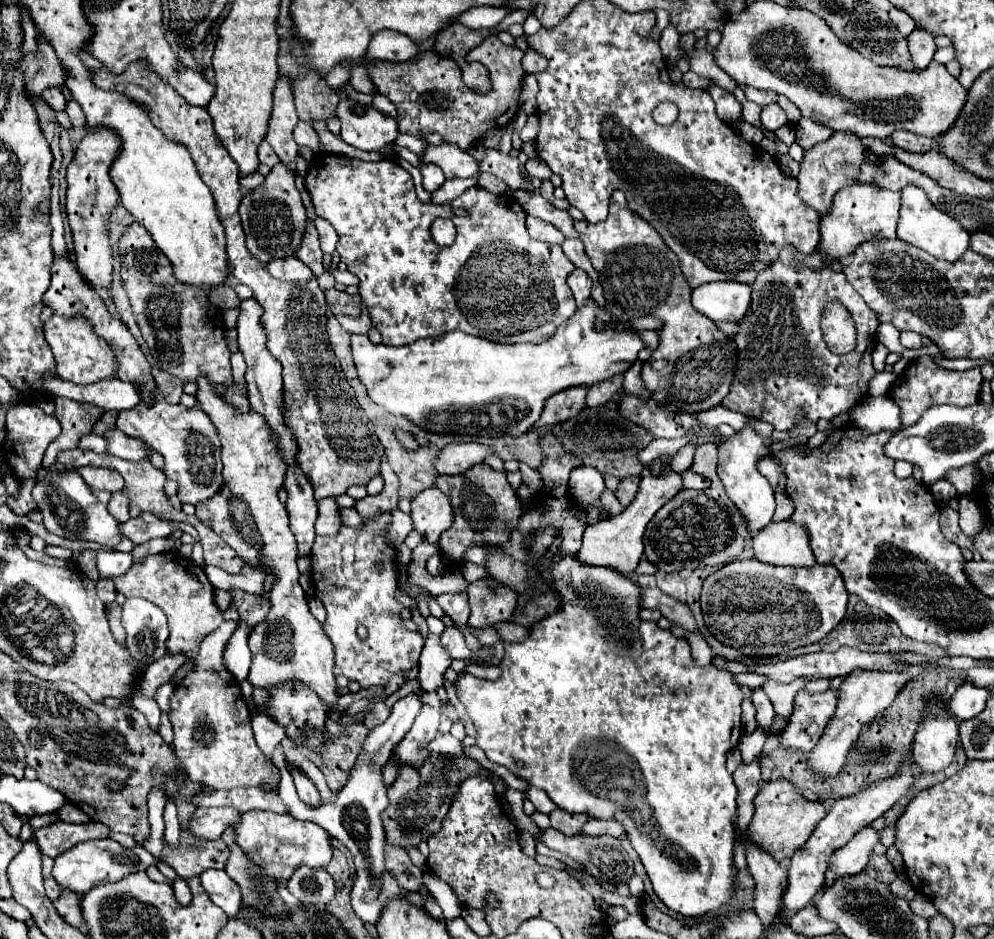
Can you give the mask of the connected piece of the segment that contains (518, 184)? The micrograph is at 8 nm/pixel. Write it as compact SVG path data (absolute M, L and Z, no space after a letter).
M488 149L484 159L478 161L478 165L480 165L480 171L488 171L488 173L504 179L512 189L528 189L528 191L532 191L532 185L524 183L522 177L518 175L520 163L514 157L506 157L496 149Z

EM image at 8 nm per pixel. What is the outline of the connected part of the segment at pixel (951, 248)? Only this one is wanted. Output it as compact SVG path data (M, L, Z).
M906 187L900 191L902 193L902 209L900 209L900 223L898 223L898 239L934 255L944 261L956 261L960 255L968 249L968 231L956 223L950 215L944 215L942 211L936 211L932 203L928 203L928 197L924 191L916 187Z

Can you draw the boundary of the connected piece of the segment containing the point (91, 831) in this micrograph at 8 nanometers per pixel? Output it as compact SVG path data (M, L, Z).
M56 821L34 831L34 839L40 851L46 853L48 857L58 857L60 853L68 851L76 843L82 843L88 839L106 839L108 835L110 835L110 829L104 823L96 823L96 821L88 821L84 825Z

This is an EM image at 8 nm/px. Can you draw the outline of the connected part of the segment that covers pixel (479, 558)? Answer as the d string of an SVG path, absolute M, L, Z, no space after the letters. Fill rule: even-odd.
M478 545L468 547L468 549L466 549L466 553L464 553L464 559L466 559L466 561L474 561L474 563L478 563L478 565L484 565L484 563L486 563L484 549L482 549L482 547L478 547Z

